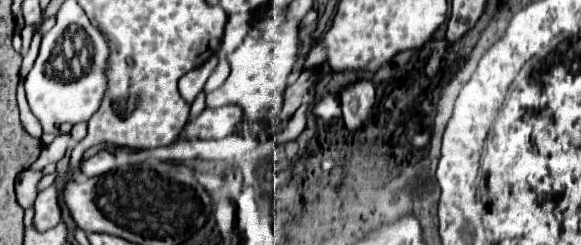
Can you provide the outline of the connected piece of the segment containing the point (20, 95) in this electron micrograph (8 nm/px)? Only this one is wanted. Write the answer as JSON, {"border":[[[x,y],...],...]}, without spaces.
{"border":[[[21,66],[20,69],[20,82],[17,88],[17,103],[19,107],[20,120],[25,130],[31,136],[40,139],[43,131],[38,120],[36,120],[36,117],[32,114],[32,112],[30,112],[30,108],[28,106],[27,99],[26,99],[25,89],[23,86],[23,79],[31,70],[32,66],[30,66],[30,68],[26,70],[26,74],[24,74],[24,76],[22,76],[22,68],[24,68],[24,66]]]}

